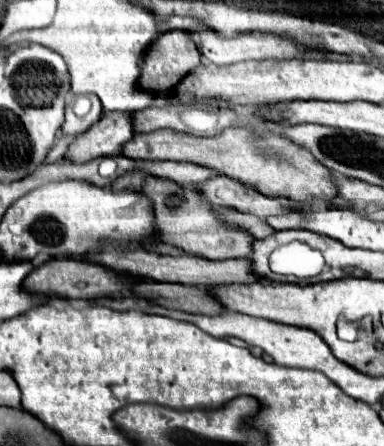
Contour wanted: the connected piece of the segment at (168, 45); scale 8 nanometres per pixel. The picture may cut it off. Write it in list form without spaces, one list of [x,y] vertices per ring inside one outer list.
[[[168,31],[154,41],[142,63],[140,85],[150,91],[176,87],[200,67],[200,51],[188,31]]]

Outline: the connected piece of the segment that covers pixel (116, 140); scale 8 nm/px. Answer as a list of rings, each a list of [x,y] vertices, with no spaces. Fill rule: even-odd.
[[[126,111],[106,113],[88,131],[76,135],[76,141],[72,141],[66,159],[90,161],[94,157],[120,155],[124,143],[128,143],[132,137],[134,137],[132,113]]]

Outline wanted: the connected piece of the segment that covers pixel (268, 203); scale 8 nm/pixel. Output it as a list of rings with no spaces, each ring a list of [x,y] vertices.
[[[226,175],[212,177],[206,183],[196,185],[196,187],[202,189],[202,193],[208,197],[208,201],[212,205],[232,207],[232,209],[242,211],[242,213],[252,213],[260,219],[268,219],[272,215],[296,213],[296,209],[292,209],[292,205],[290,205],[290,199],[262,195],[254,187],[244,185],[240,181],[234,181]]]

